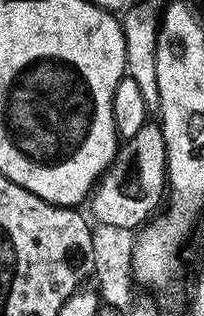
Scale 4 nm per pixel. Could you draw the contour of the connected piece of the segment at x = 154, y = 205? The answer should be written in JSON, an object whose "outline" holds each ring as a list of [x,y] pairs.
{"outline":[[[150,121],[134,137],[120,144],[113,163],[98,179],[89,199],[92,218],[114,227],[140,228],[160,208],[167,191],[167,180],[166,142],[160,124]]]}

